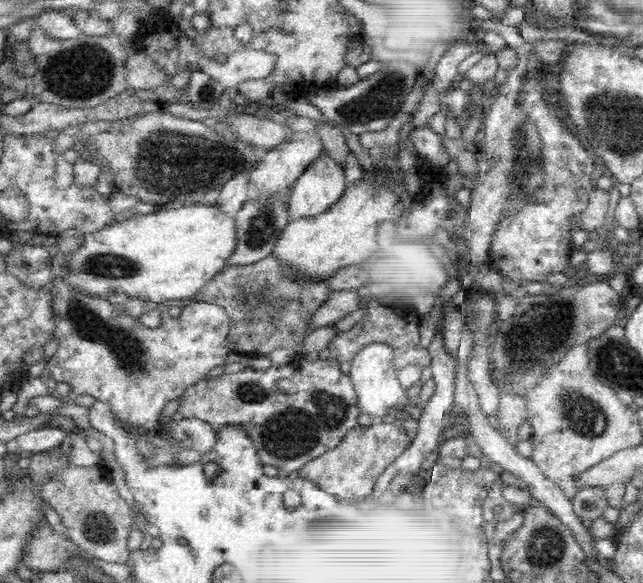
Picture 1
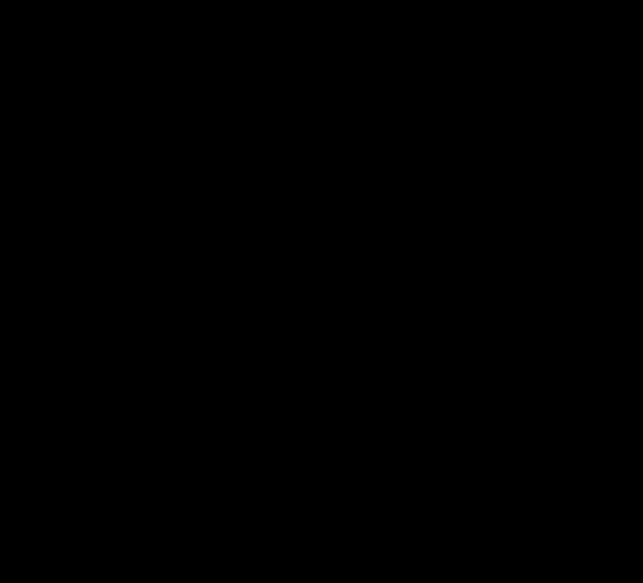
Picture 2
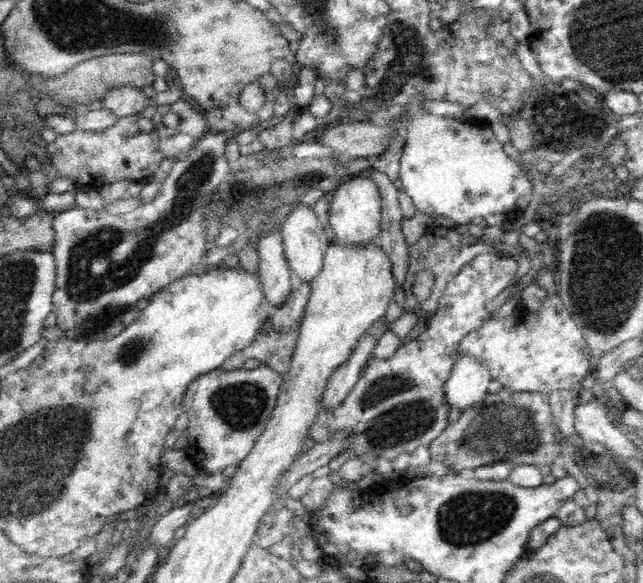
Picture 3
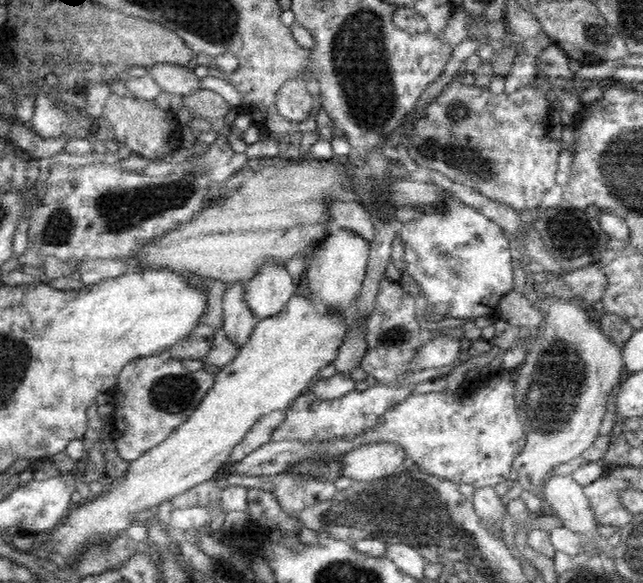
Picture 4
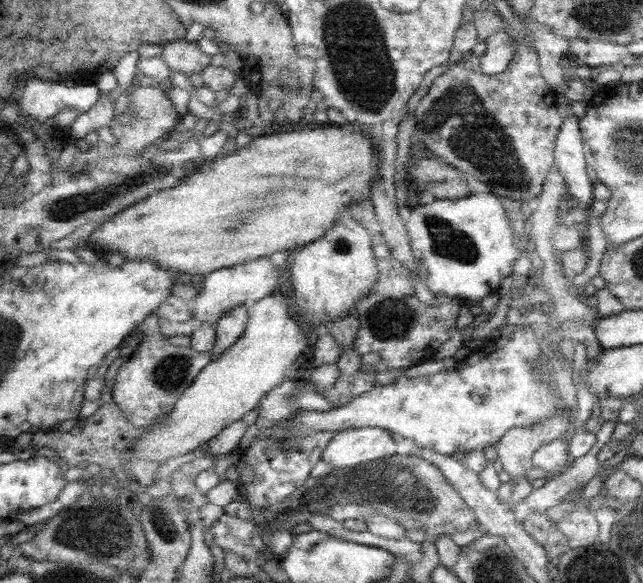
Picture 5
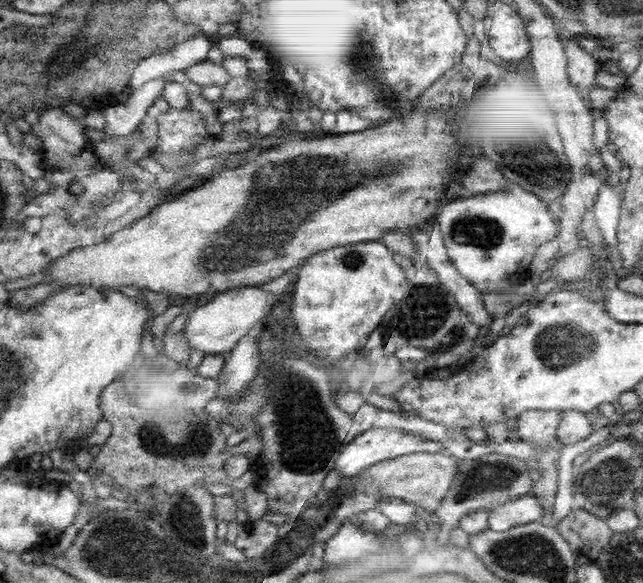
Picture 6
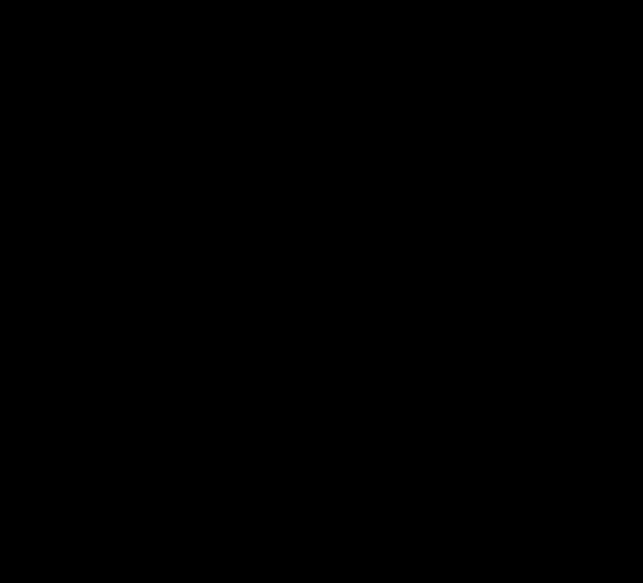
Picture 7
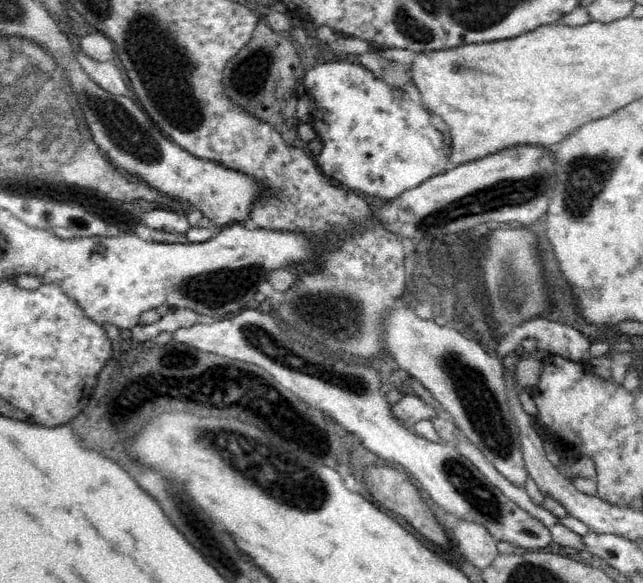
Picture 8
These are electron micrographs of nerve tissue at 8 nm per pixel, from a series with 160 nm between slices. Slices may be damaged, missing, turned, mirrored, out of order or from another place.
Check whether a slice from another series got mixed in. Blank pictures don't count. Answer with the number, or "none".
8

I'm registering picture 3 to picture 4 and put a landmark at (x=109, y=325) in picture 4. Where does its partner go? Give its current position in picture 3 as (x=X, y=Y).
(x=162, y=355)

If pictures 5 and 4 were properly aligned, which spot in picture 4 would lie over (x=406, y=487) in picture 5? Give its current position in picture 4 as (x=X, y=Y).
(x=411, y=511)

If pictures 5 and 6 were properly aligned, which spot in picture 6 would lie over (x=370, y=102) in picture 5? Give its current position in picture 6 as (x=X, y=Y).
(x=377, y=111)

